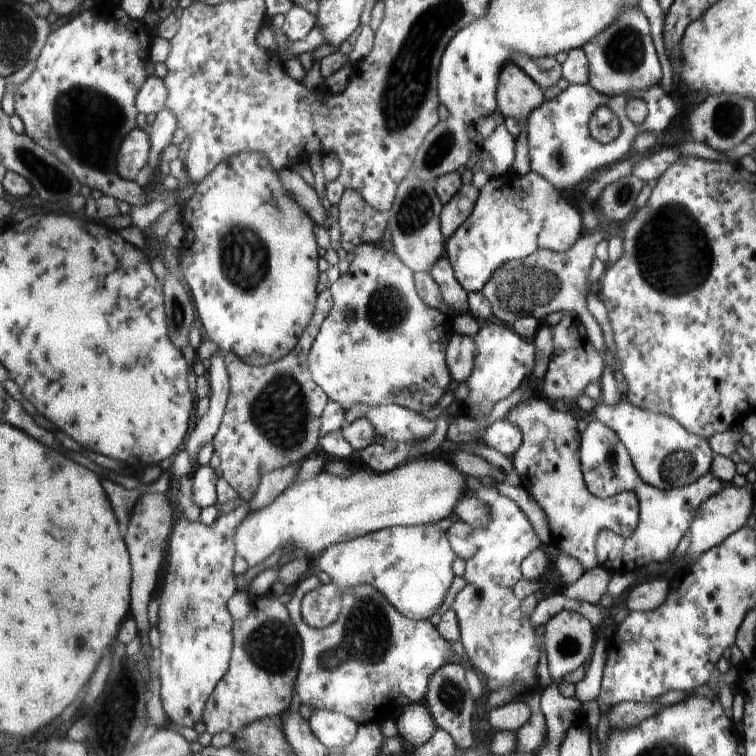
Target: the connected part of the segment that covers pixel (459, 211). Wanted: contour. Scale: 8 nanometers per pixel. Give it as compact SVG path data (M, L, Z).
M465 184L459 194L443 208L441 222L447 242L459 232L459 228L473 216L477 204L481 198L481 190L477 190L473 184Z

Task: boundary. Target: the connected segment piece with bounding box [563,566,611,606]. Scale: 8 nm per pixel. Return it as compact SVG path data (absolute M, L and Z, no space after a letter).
M595 566L587 570L583 576L579 576L579 580L575 580L571 586L567 586L563 596L577 600L577 602L587 602L587 604L597 606L601 594L605 594L607 590L609 580L611 580L611 574L605 568Z

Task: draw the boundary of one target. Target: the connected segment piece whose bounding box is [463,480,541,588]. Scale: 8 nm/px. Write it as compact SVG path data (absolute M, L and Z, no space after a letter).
M483 480L481 488L473 494L489 506L493 520L487 528L479 530L481 532L479 552L473 560L467 562L467 572L463 578L467 584L477 584L477 586L499 584L503 588L511 588L519 580L519 562L523 562L531 552L535 552L541 542L535 536L525 514L519 510L519 506L515 502L511 502L509 498L505 498L493 480L489 480L489 482Z

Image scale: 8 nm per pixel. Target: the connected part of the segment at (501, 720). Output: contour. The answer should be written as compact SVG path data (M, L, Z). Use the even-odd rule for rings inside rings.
M509 702L497 708L489 708L489 716L487 716L487 724L499 732L511 730L517 732L523 724L527 724L527 720L531 718L531 708L523 702Z

